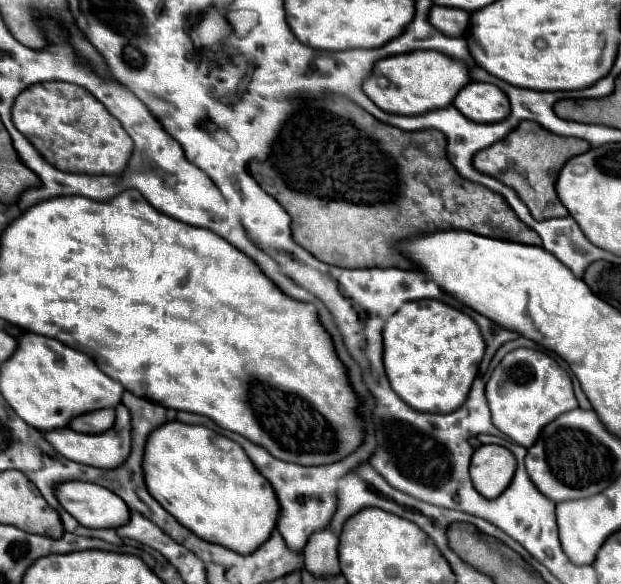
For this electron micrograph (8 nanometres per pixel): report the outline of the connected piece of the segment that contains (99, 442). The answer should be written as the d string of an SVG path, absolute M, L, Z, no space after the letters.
M119 404L115 408L115 412L117 412L115 424L111 430L105 430L105 434L81 434L81 432L75 432L71 428L57 428L57 430L41 432L41 434L59 454L63 454L65 458L69 458L73 462L95 466L95 468L115 468L117 464L121 464L127 458L127 454L131 450L131 422L129 422L131 416L129 416L129 410L125 410L125 406Z

